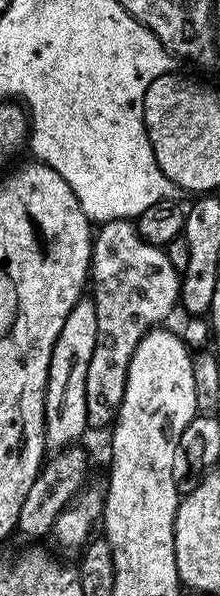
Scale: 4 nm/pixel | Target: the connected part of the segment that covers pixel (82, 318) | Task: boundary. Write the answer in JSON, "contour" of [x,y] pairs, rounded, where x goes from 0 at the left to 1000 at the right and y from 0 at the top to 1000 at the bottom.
{"contour":[[[364,503],[309,523],[273,564],[236,584],[236,604],[218,617],[209,646],[209,745],[232,757],[332,748],[355,733],[400,721],[391,713],[391,666],[382,644],[400,638],[400,609],[418,604],[418,584],[436,584],[436,517],[423,505]]]}

